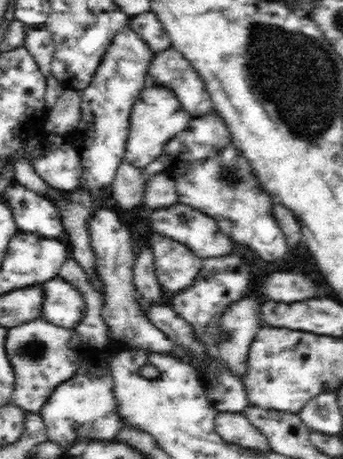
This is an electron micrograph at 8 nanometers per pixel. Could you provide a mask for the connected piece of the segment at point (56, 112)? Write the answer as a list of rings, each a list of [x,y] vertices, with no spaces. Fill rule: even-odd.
[[[64,90],[56,105],[48,110],[43,132],[68,136],[70,132],[78,129],[82,119],[81,99],[82,92]]]

